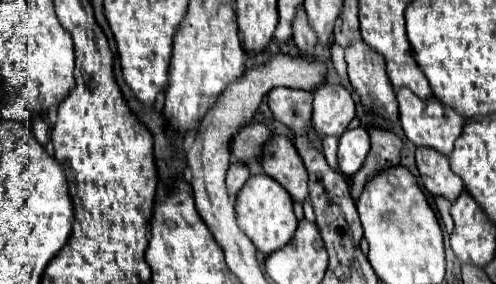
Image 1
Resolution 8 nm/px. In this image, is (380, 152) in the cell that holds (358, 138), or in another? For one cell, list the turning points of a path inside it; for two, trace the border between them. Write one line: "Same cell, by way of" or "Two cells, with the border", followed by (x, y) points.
Two cells, with the border (352, 177), (364, 166), (368, 152), (370, 152), (371, 138), (368, 130)

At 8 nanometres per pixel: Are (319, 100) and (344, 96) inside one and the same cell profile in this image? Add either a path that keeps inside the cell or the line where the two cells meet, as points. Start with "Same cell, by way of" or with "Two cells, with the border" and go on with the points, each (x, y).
Same cell, by way of (335, 97), (338, 101)

